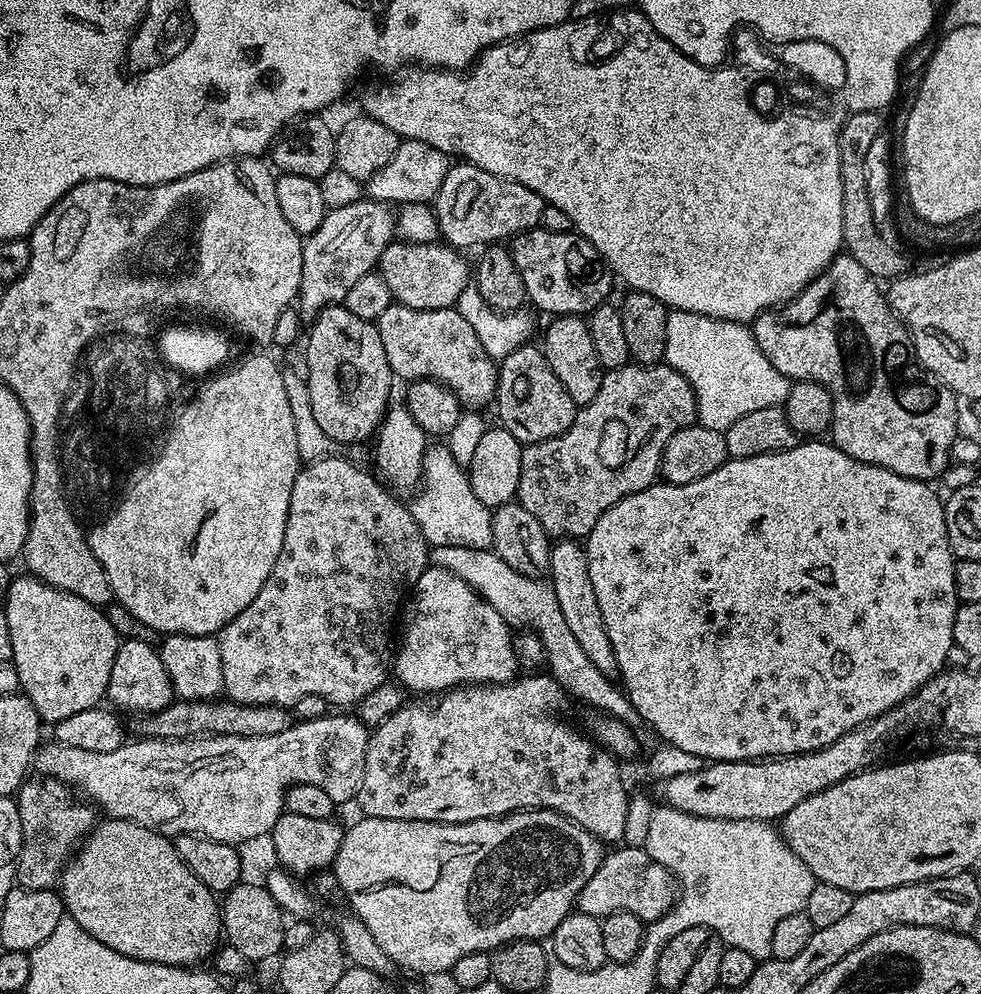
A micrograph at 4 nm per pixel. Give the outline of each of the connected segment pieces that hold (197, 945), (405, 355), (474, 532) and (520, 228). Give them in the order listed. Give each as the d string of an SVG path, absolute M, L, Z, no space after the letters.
M104 818L84 837L71 860L64 865L58 881L58 893L67 915L94 934L102 946L110 946L123 956L142 962L165 964L175 968L194 968L215 953L222 940L221 905L212 892L178 858L175 843L160 832L138 826L129 820Z
M393 303L386 306L386 311L374 322L378 334L382 334L382 347L386 350L386 362L390 362L393 377L413 380L438 380L447 384L448 389L459 398L461 405L468 408L484 408L496 399L497 361L491 360L482 350L482 342L478 342L478 334L474 334L474 326L462 318L455 308L442 310L414 310L405 304Z
M432 446L424 453L424 470L419 488L420 493L417 494L416 501L411 501L410 507L414 522L418 522L424 541L429 546L432 548L462 546L491 549L493 509L478 502L468 481L465 465L459 464L452 457L450 449Z
M456 162L449 167L446 178L442 182L442 190L438 190L434 201L434 211L443 243L457 250L465 250L464 248L472 248L475 244L491 246L497 242L507 241L522 232L529 232L531 228L540 224L544 205L544 200L537 192L518 182L498 178L467 162Z

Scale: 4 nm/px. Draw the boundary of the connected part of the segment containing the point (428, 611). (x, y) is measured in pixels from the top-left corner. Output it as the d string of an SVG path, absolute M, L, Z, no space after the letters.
M429 566L424 569L418 582L412 585L410 595L403 605L402 624L403 620L404 633L401 636L399 633L398 647L394 652L394 676L397 676L395 679L409 693L412 691L420 692L416 694L440 694L445 690L469 684L507 684L509 680L517 679L518 676L516 652L526 664L541 665L545 659L543 644L536 633L524 632L517 640L515 648L512 645L513 629L503 616L458 574L446 568Z

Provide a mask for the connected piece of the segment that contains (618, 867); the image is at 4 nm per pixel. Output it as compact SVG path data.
M620 846L612 851L605 855L598 870L594 870L594 878L582 886L576 899L576 908L597 918L615 912L629 912L639 920L651 922L665 916L676 903L678 895L678 885L668 868L654 862L643 847Z

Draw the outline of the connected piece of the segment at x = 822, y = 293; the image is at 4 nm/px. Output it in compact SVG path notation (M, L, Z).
M841 254L833 258L828 263L828 267L811 284L804 287L799 296L767 312L760 313L755 320L751 321L750 327L758 346L762 350L762 354L766 354L766 358L770 358L774 370L778 370L792 382L813 380L815 384L821 384L830 394L832 399L831 443L842 449L846 454L850 454L850 458L854 458L858 462L882 466L886 470L890 470L894 474L902 474L906 478L936 482L948 471L954 460L954 457L952 457L952 443L956 440L956 403L958 403L958 397L945 384L940 383L931 372L920 367L914 359L912 338L908 335L907 328L896 317L892 307L888 304L885 289L883 287L879 288L876 284L879 284L877 277L868 273L866 266L861 266L853 256Z

